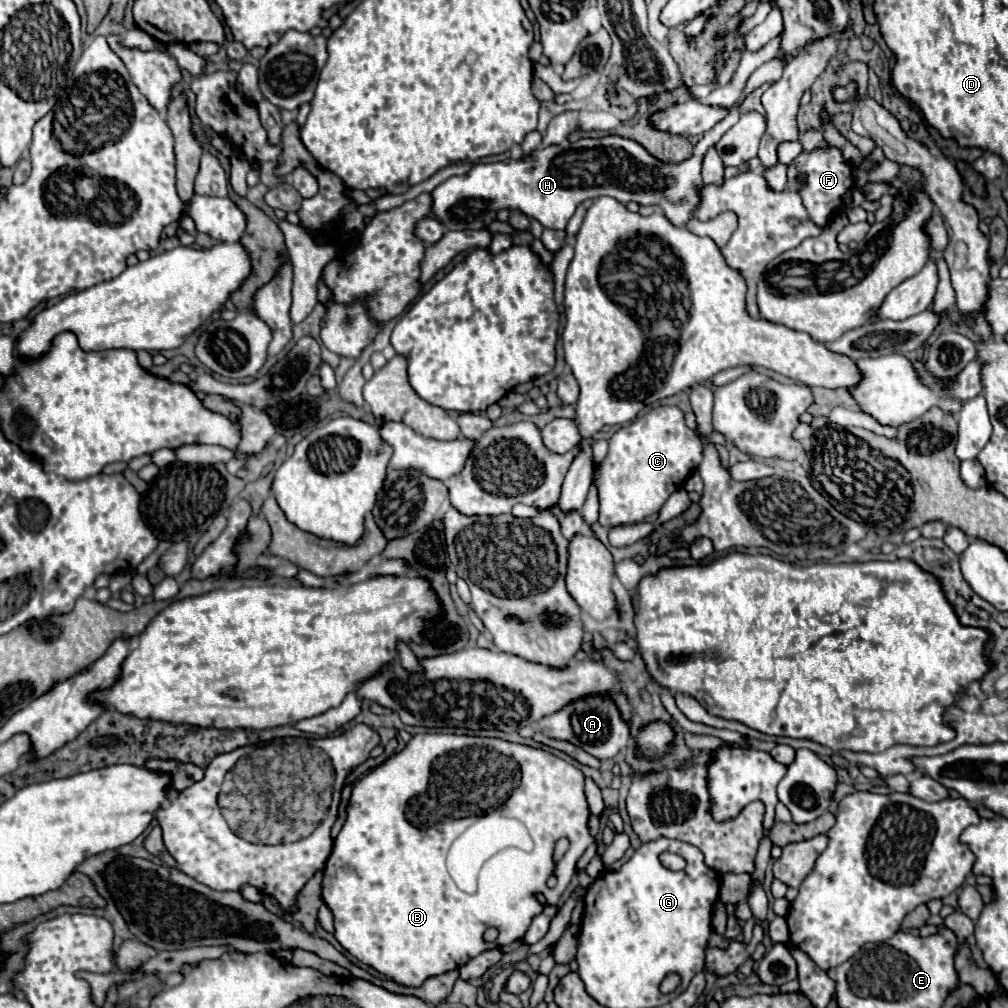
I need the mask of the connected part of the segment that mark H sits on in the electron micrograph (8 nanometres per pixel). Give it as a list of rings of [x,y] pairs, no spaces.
[[[780,51],[772,61],[758,67],[742,89],[742,97],[734,103],[734,113],[730,113],[724,121],[712,127],[702,141],[694,147],[694,155],[682,163],[668,165],[652,157],[642,145],[632,139],[624,139],[618,135],[610,135],[604,139],[580,139],[578,143],[560,143],[550,147],[540,147],[522,159],[506,159],[498,163],[480,163],[472,171],[460,177],[450,177],[440,183],[432,195],[432,217],[438,219],[446,231],[458,229],[480,229],[482,215],[490,209],[520,209],[524,215],[534,217],[544,228],[566,229],[566,223],[574,215],[576,207],[584,199],[594,197],[614,197],[620,203],[628,203],[628,199],[638,205],[658,205],[664,215],[674,225],[686,225],[686,221],[694,215],[694,209],[700,201],[698,189],[702,187],[700,165],[702,157],[740,117],[740,103],[760,85],[774,83],[782,77],[786,53]]]

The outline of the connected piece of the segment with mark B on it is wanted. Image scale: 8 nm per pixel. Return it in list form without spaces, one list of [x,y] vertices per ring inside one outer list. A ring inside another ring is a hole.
[[[442,733],[414,735],[400,753],[354,785],[346,823],[334,839],[322,879],[322,899],[326,905],[330,899],[330,909],[334,913],[334,937],[350,955],[376,969],[380,975],[406,987],[420,987],[428,977],[458,969],[482,951],[522,939],[530,921],[542,913],[544,905],[558,903],[576,873],[576,861],[594,841],[588,835],[588,819],[590,809],[584,797],[582,771],[544,749],[488,737]],[[518,787],[520,795],[524,795],[520,797],[520,805],[528,809],[522,809],[520,815],[508,817],[524,821],[528,833],[532,833],[532,853],[516,853],[516,857],[508,857],[508,861],[504,861],[504,869],[500,869],[500,865],[494,869],[492,865],[492,869],[488,869],[488,877],[484,877],[484,885],[480,885],[476,893],[460,893],[460,889],[452,885],[448,869],[444,869],[444,853],[448,853],[448,845],[452,845],[456,835],[460,835],[460,823],[454,821],[488,809],[500,809],[514,791],[518,791]],[[562,837],[570,841],[570,849],[558,863],[554,863],[554,845]],[[554,873],[558,881],[552,889],[546,881]],[[536,893],[542,893],[546,903],[540,903],[534,897]],[[488,927],[496,927],[500,931],[498,939],[492,943],[484,943],[484,931]]]

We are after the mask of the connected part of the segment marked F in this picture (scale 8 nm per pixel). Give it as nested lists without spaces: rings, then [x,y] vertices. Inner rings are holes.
[[[818,147],[814,151],[802,151],[790,165],[788,165],[788,189],[796,191],[802,197],[802,203],[808,211],[808,217],[812,223],[818,227],[824,227],[830,217],[840,213],[844,195],[856,187],[854,175],[852,175],[852,165],[844,159],[842,151],[838,147]],[[800,175],[806,177],[806,181],[800,181]]]

